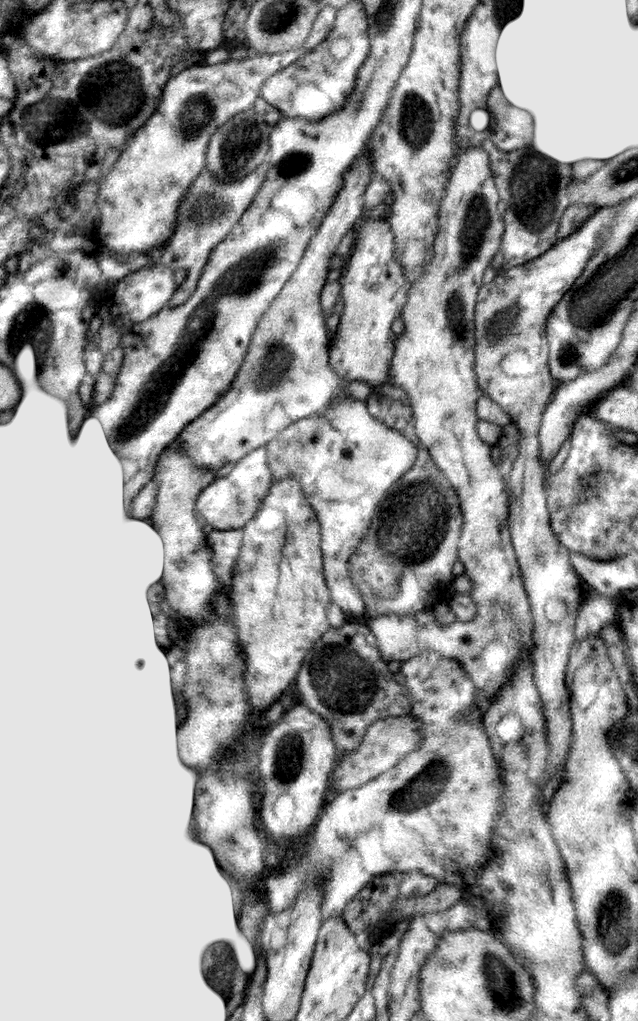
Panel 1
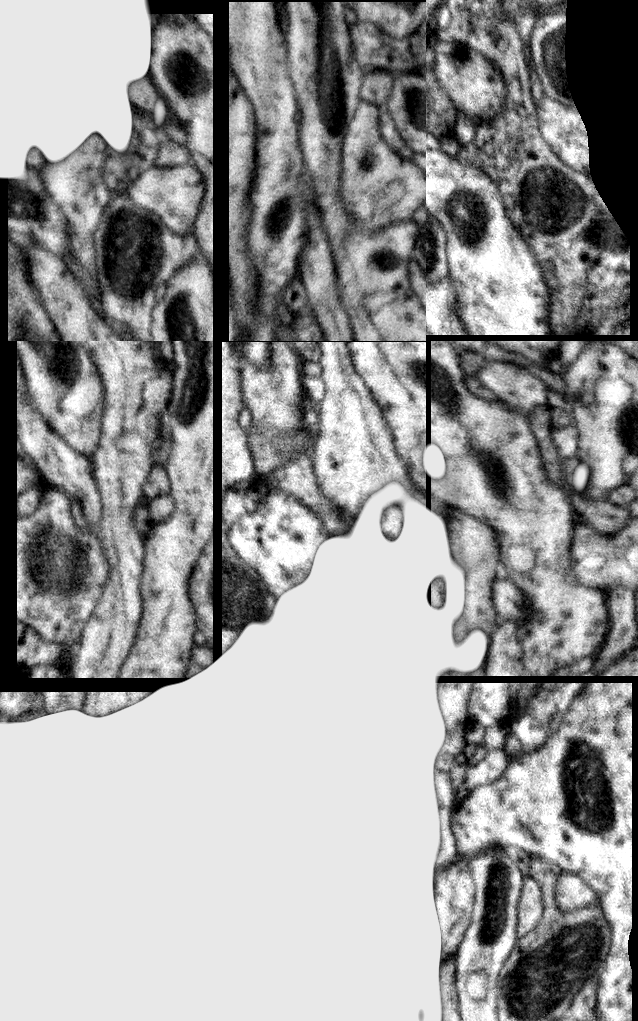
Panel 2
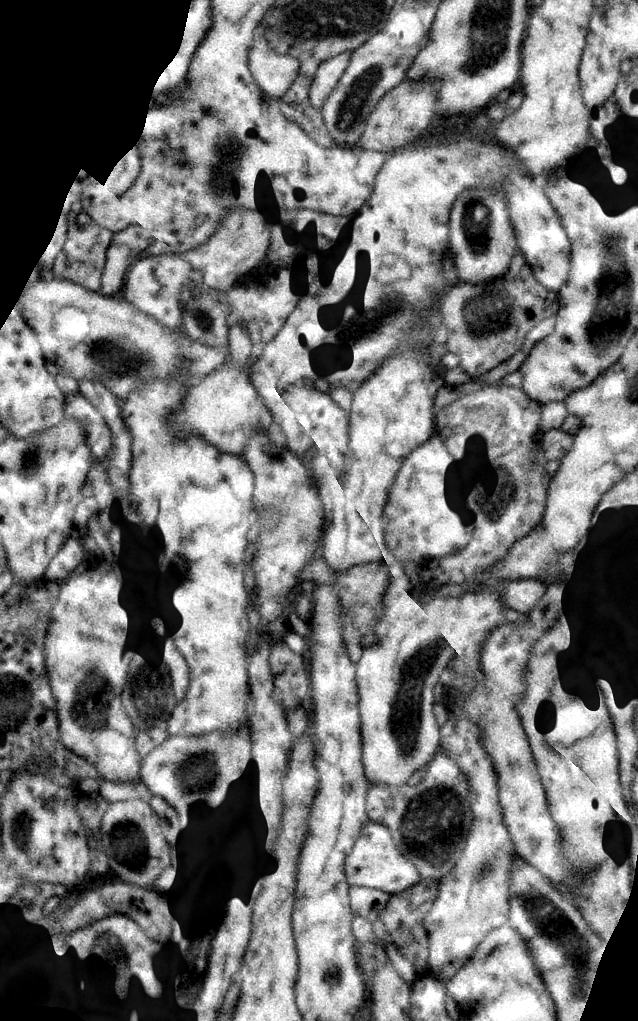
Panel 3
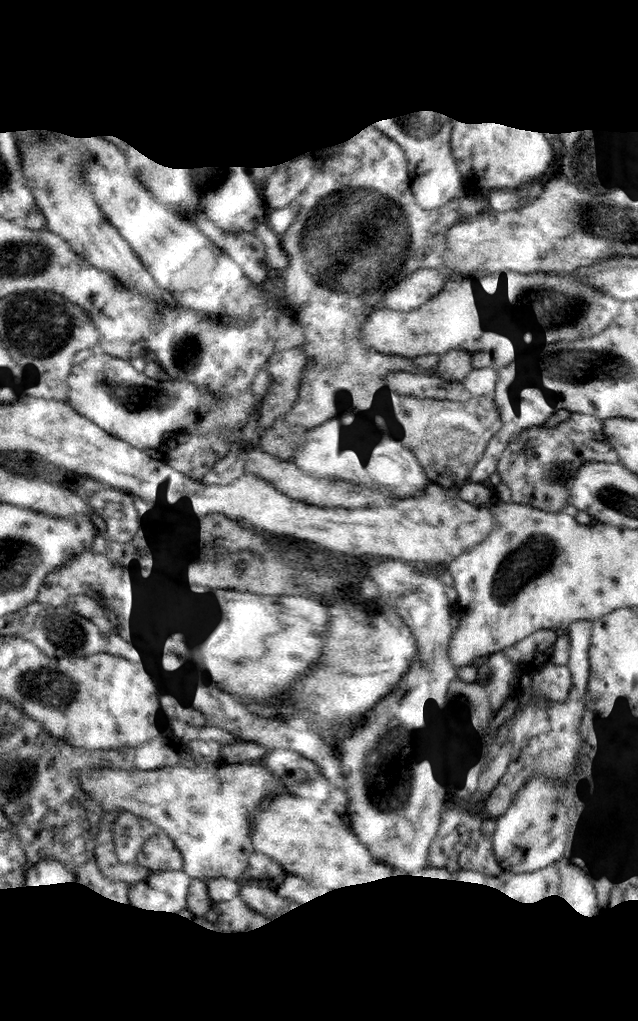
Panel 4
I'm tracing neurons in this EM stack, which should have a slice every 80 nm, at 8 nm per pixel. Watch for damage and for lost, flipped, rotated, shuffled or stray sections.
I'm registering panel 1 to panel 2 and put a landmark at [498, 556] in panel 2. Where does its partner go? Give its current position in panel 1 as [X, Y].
[149, 469]

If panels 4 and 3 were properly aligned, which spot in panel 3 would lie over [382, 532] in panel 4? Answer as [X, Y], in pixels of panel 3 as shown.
[368, 474]

